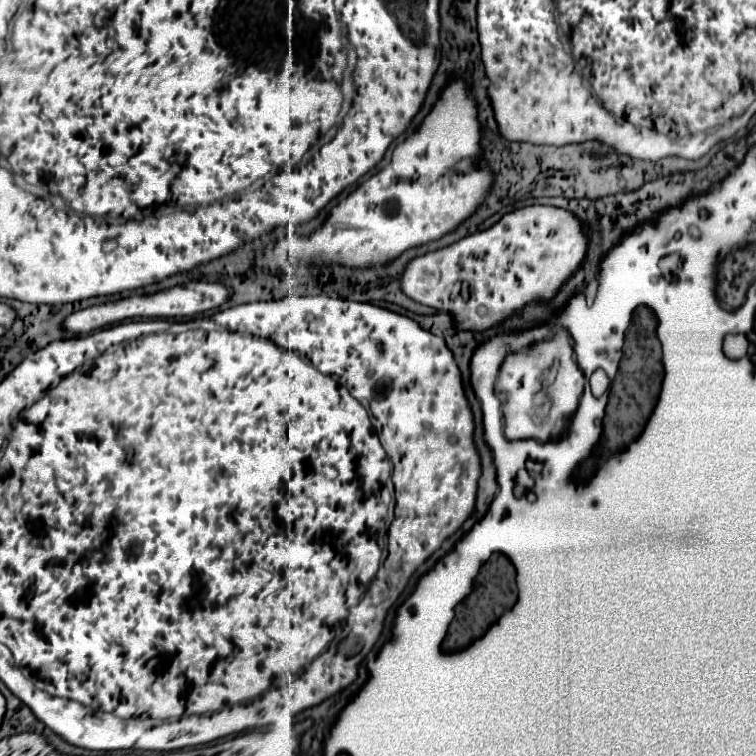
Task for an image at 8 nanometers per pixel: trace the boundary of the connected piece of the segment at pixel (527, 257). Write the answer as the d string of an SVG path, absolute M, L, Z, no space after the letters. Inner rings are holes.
M531 205L503 215L487 231L473 233L449 247L411 259L405 265L399 283L401 291L409 299L423 305L431 305L437 311L451 313L459 329L483 331L503 321L507 315L521 309L529 301L551 299L561 287L561 283L575 273L579 263L583 261L585 251L587 251L587 229L575 215L569 215L569 211L557 207Z

